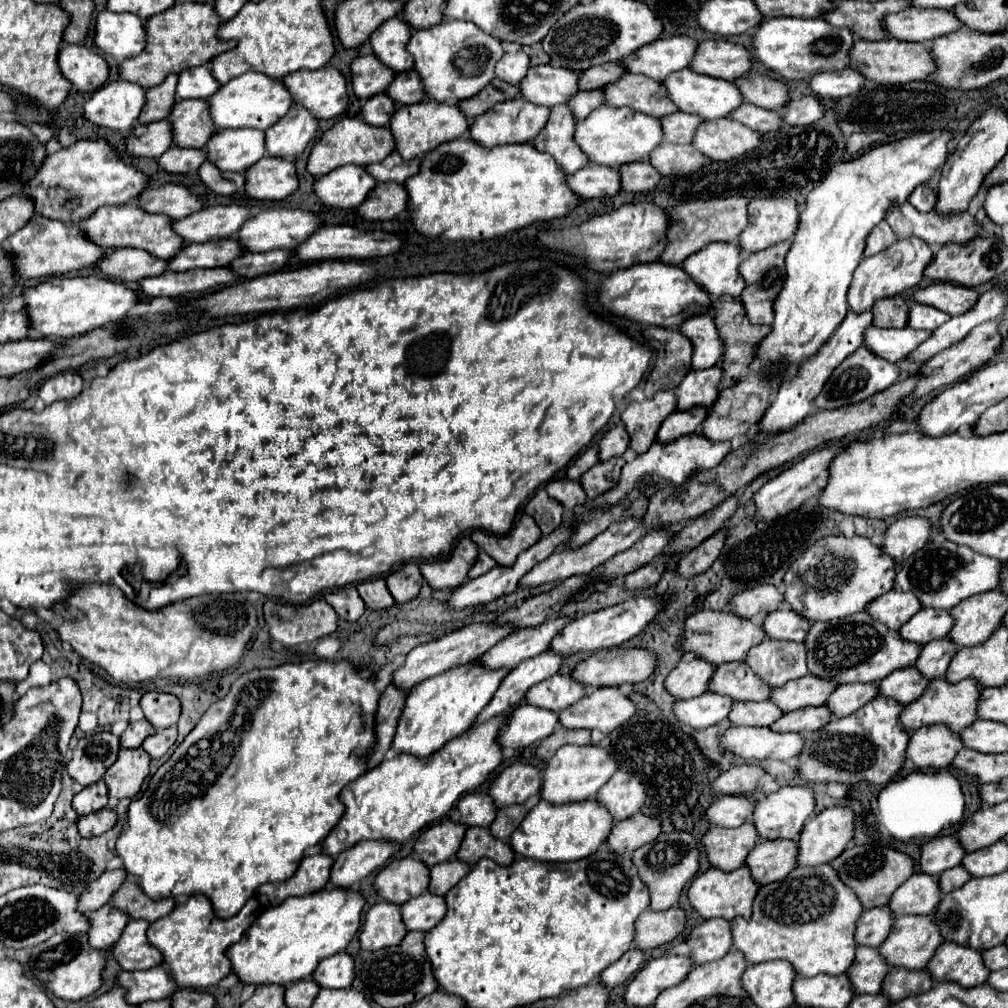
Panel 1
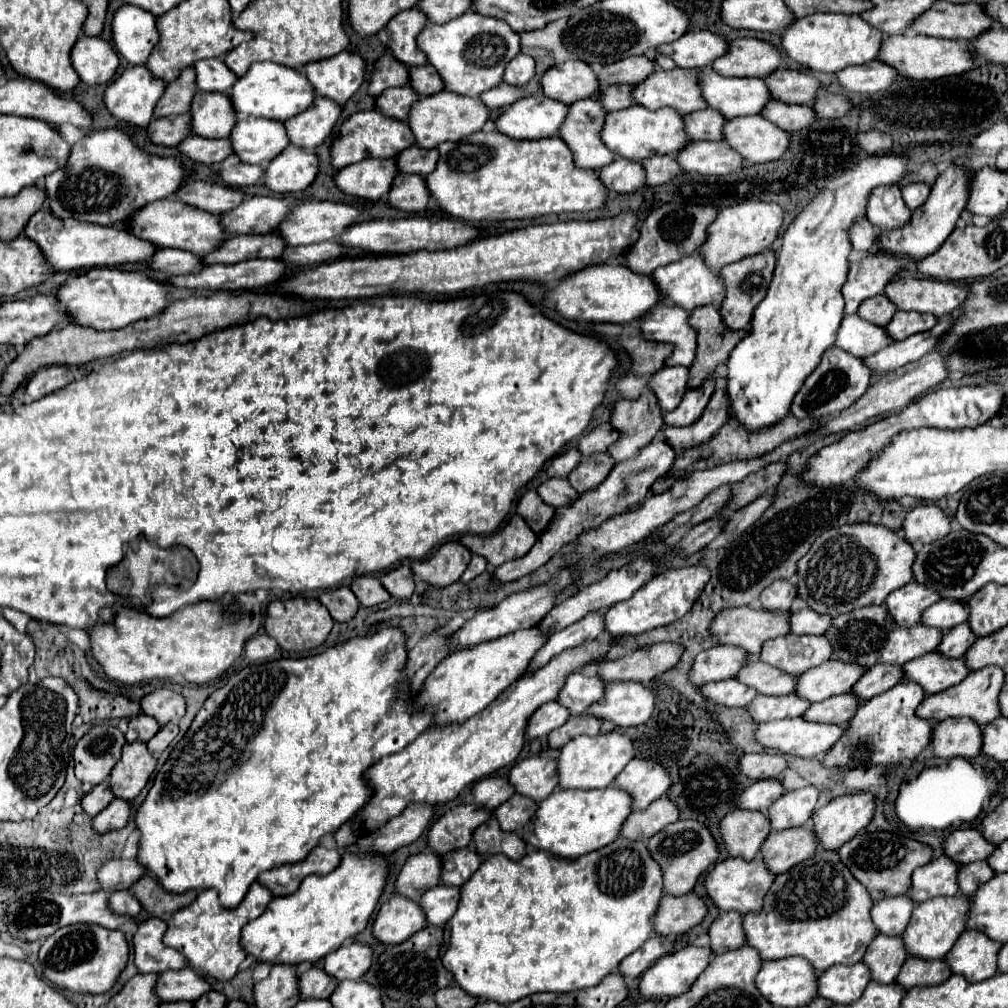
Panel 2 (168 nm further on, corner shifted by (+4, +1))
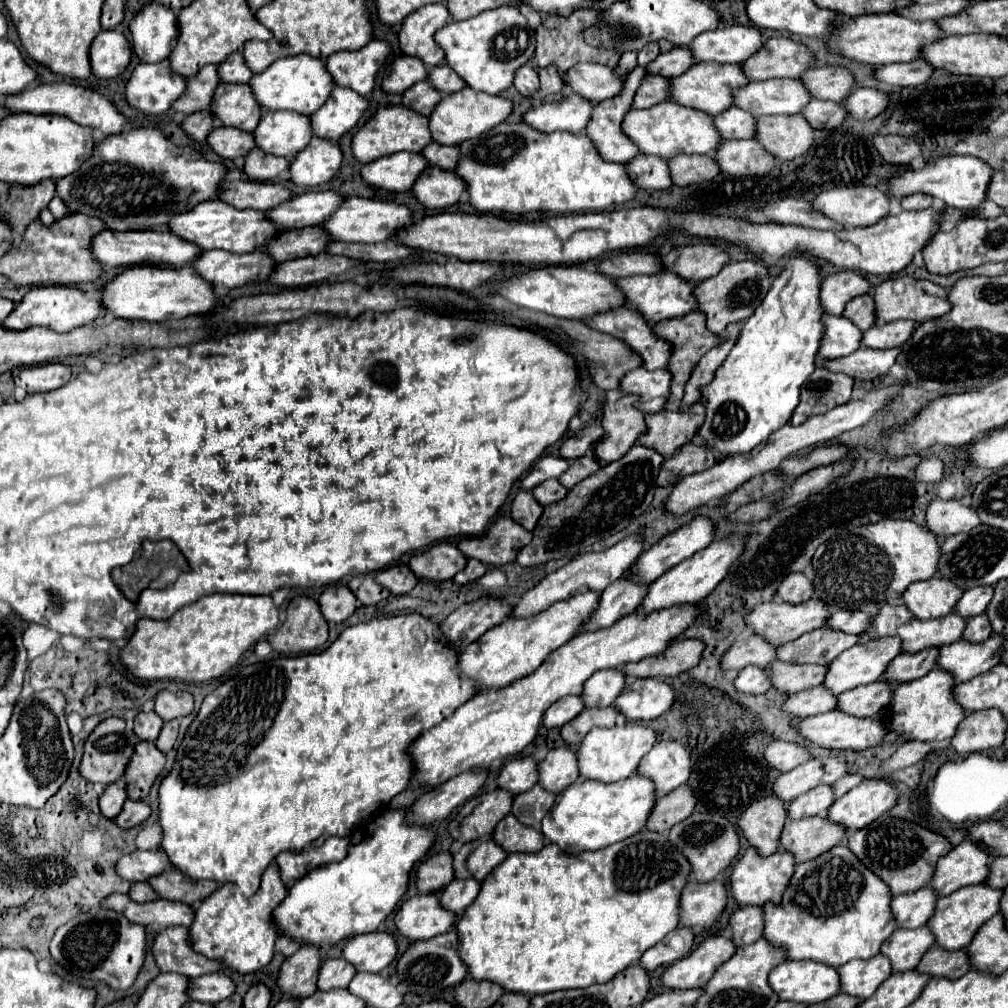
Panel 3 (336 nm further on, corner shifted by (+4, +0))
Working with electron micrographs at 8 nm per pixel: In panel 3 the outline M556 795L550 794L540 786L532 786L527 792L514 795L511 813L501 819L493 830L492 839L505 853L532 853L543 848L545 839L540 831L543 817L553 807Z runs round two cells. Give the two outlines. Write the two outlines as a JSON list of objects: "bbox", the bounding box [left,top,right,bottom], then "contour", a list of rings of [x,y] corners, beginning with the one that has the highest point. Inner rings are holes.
[{"bbox":[511,786,556,829],"contour":[[[532,786],[527,792],[514,795],[511,814],[524,826],[540,829],[543,817],[553,807],[556,795],[540,786]]]},{"bbox":[492,813,545,853],"contour":[[[511,813],[496,824],[492,839],[505,853],[537,852],[545,844],[540,829],[524,826]]]}]

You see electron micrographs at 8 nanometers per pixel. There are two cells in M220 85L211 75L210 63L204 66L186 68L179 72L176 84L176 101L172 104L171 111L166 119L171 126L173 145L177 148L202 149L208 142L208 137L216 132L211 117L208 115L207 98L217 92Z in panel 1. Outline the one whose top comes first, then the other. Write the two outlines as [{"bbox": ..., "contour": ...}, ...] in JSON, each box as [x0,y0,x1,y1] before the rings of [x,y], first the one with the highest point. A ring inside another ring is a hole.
[{"bbox":[176,63,220,101],"contour":[[[210,63],[204,66],[186,68],[179,72],[176,84],[176,101],[185,99],[199,99],[206,101],[220,85],[211,75]]]},{"bbox":[166,99,217,149],"contour":[[[199,99],[175,101],[166,119],[171,126],[173,145],[177,148],[202,149],[208,137],[217,130],[208,115],[207,101]]]}]

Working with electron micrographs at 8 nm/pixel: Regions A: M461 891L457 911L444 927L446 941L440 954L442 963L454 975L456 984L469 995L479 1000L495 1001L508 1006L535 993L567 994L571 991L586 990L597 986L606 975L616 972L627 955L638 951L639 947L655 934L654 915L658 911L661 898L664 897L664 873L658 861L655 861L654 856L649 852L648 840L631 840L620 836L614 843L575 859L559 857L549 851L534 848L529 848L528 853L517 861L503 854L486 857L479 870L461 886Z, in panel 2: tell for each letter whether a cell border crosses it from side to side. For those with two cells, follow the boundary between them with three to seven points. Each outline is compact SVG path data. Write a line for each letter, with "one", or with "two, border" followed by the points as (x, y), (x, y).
A: one

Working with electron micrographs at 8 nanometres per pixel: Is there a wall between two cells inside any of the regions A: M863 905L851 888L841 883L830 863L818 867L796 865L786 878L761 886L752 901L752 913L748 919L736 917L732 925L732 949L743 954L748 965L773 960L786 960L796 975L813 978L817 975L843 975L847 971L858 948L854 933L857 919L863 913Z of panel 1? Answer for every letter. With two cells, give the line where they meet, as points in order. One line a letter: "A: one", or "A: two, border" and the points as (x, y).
A: one

